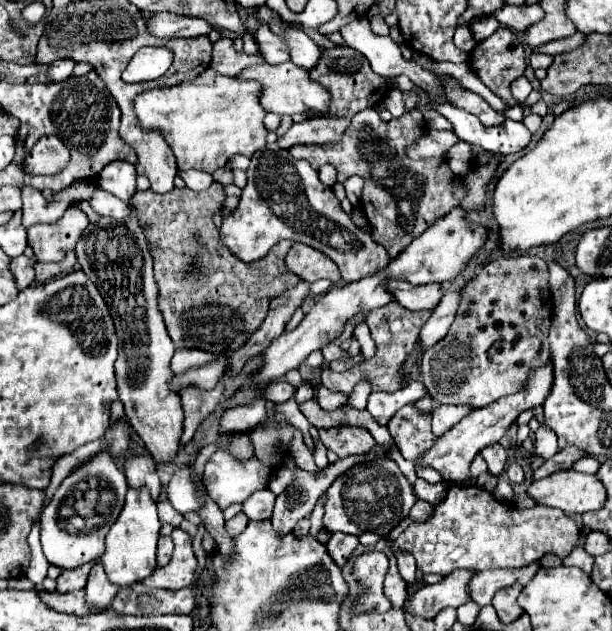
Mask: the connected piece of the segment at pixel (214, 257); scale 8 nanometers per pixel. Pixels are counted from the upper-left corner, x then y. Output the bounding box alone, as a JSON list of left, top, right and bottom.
[131,185,301,351]

